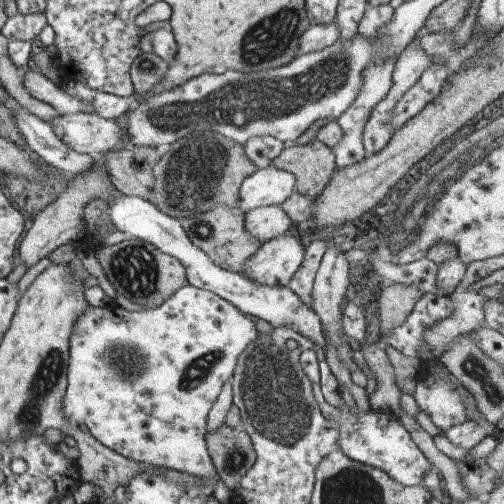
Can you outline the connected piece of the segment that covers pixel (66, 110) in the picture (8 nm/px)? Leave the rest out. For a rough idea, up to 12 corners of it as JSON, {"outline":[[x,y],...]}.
{"outline":[[23,73],[30,96],[62,115],[95,112],[92,103],[69,96],[43,73]]}

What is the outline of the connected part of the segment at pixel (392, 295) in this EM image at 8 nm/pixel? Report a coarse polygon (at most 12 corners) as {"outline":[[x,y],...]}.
{"outline":[[386,282],[378,296],[383,337],[400,326],[422,292]]}

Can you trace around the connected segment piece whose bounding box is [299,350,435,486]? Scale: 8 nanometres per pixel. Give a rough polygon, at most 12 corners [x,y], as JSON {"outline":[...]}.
{"outline":[[315,352],[300,366],[321,413],[339,424],[340,452],[420,485],[433,464],[390,413],[324,400]]}

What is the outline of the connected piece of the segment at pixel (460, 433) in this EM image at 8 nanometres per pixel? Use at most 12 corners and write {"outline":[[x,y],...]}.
{"outline":[[484,417],[449,428],[444,435],[454,446],[470,450],[496,425]]}

